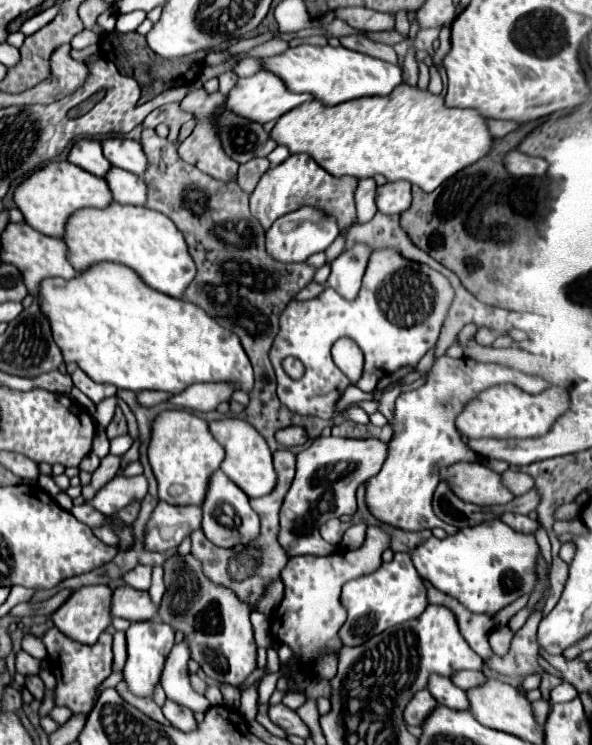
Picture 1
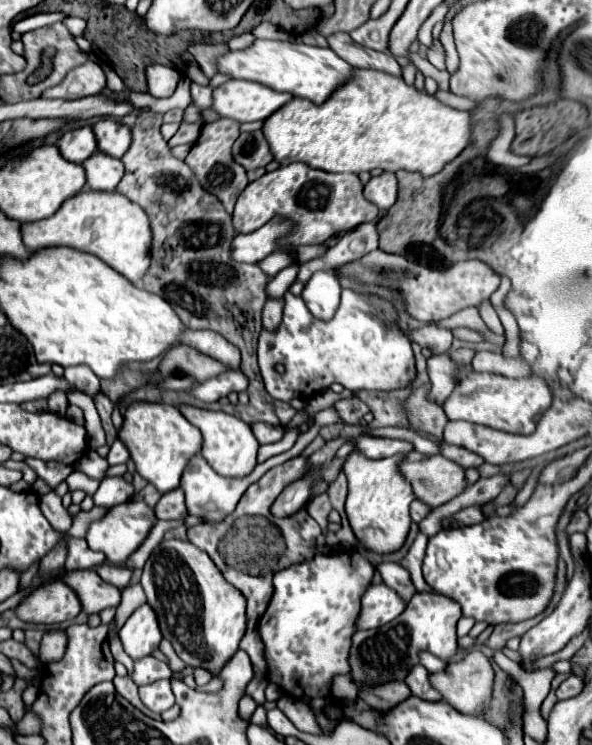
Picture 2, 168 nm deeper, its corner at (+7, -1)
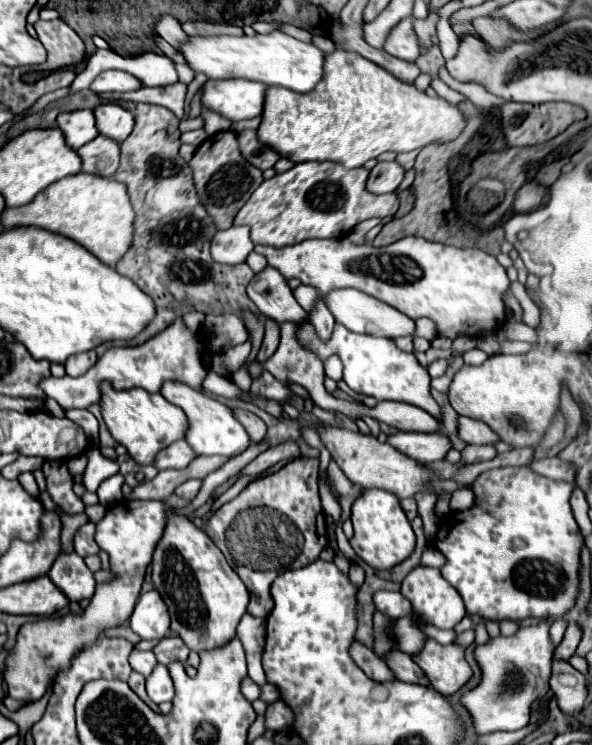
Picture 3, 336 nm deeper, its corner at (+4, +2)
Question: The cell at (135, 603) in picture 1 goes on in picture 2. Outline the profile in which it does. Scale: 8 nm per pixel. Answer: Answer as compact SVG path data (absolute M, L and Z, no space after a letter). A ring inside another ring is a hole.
M91 569L67 571L67 575L63 575L63 583L69 583L81 599L81 609L85 613L99 613L105 607L117 607L121 603L121 591L101 581L101 577Z

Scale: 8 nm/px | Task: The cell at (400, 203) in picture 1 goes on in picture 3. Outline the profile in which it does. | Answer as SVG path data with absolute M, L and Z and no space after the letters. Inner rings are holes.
M378 162L368 176L368 192L372 194L388 194L398 188L398 184L404 180L404 170L396 162Z

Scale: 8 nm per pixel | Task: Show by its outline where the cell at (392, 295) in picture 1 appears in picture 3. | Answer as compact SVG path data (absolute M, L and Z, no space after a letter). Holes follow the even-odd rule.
M300 322L296 330L296 340L310 352L316 352L320 360L324 362L328 356L336 354L342 364L344 364L344 382L358 394L374 396L376 400L398 400L398 402L408 402L414 406L424 408L432 416L440 416L440 408L430 396L430 376L426 368L422 368L416 360L414 354L402 352L394 340L390 338L376 338L368 334L356 334L344 328L342 324L334 326L332 338L330 340L320 340L316 336L316 330L312 328L310 322Z

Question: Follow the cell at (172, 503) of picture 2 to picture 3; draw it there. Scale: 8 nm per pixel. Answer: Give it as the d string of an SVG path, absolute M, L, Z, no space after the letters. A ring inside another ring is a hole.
M188 480L188 482L180 484L174 494L180 496L180 498L184 498L184 500L192 500L198 494L200 486L202 486L202 480Z

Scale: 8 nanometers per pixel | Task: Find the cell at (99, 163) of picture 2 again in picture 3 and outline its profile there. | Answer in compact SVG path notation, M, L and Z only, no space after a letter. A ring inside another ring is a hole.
M96 136L78 150L78 156L82 158L82 172L112 178L120 164L120 144L104 136Z

